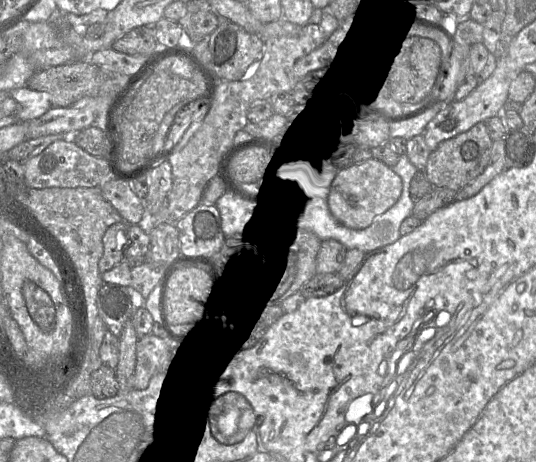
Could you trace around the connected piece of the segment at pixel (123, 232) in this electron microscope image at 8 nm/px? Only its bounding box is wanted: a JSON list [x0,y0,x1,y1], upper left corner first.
[98,221,129,274]

